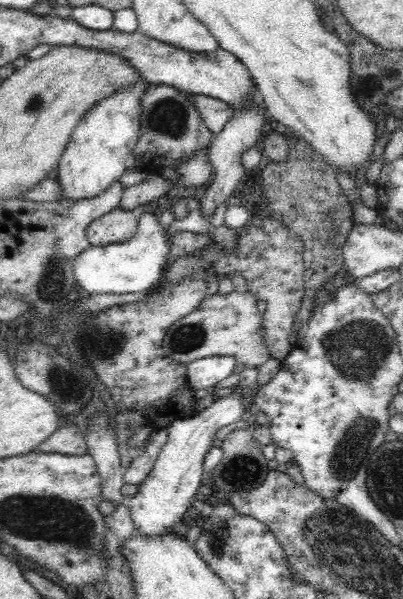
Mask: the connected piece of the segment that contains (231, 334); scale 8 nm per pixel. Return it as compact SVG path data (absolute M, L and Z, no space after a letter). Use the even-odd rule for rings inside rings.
M232 290L228 294L216 293L210 299L202 299L194 311L179 319L163 339L163 355L178 363L190 363L197 359L210 356L230 356L244 367L258 367L271 358L270 350L266 347L262 327L262 304L255 295L248 292Z

